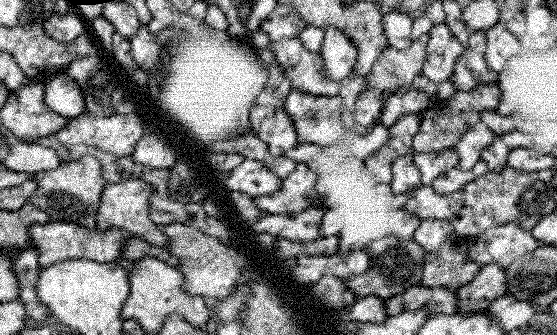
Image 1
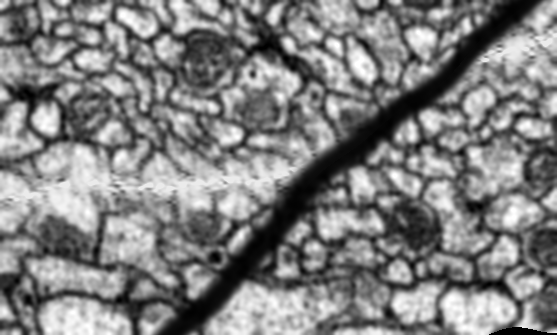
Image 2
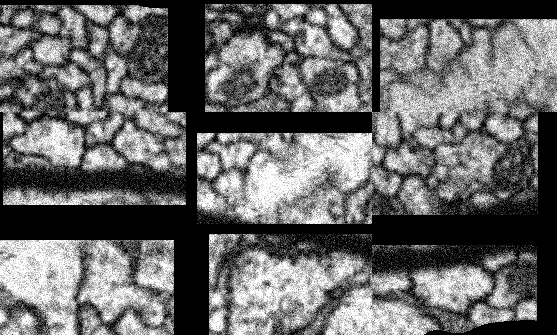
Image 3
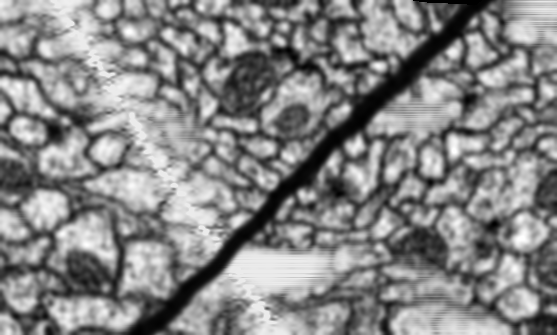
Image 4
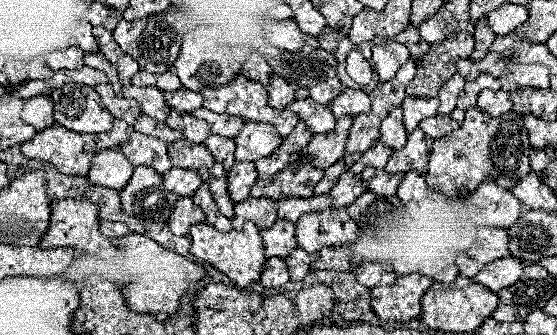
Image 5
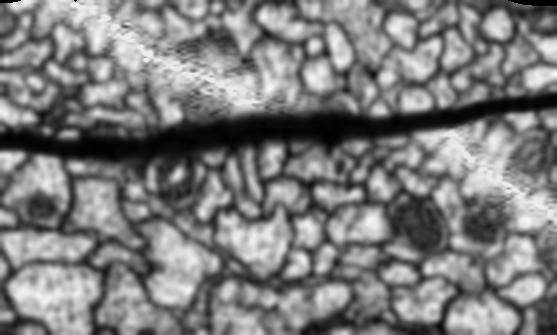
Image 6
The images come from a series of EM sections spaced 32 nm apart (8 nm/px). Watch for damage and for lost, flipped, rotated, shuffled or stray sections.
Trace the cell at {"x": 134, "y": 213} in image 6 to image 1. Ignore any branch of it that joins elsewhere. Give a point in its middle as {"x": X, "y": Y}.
{"x": 161, "y": 218}

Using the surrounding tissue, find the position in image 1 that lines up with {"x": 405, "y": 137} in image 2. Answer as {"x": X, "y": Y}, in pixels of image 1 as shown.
{"x": 405, "y": 184}

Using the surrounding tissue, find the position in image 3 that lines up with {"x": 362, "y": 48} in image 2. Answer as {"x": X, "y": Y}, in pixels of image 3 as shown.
{"x": 344, "y": 14}

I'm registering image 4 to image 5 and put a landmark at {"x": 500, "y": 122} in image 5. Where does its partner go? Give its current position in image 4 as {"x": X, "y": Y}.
{"x": 556, "y": 167}

